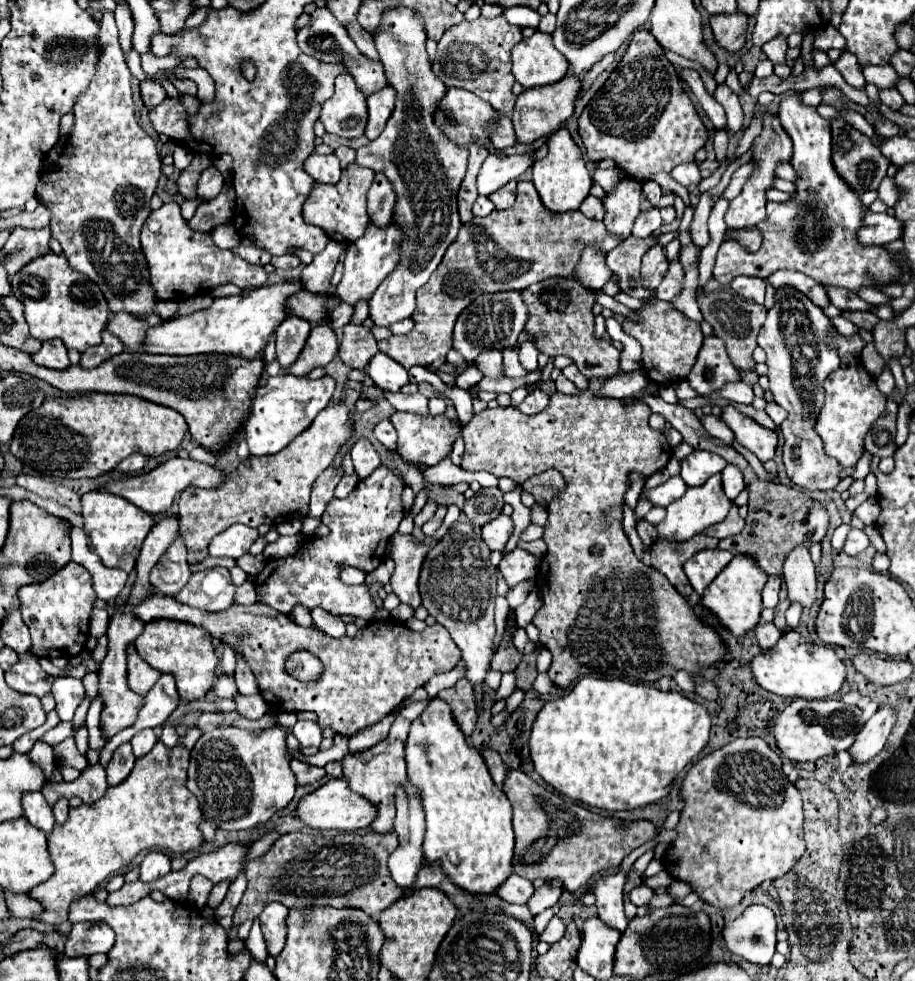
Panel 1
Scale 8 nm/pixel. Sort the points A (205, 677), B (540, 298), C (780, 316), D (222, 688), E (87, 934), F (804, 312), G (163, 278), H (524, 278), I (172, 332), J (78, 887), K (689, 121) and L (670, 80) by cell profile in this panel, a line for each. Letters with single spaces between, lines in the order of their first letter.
A
B
C F
D
E
G
H
I
J
K L

